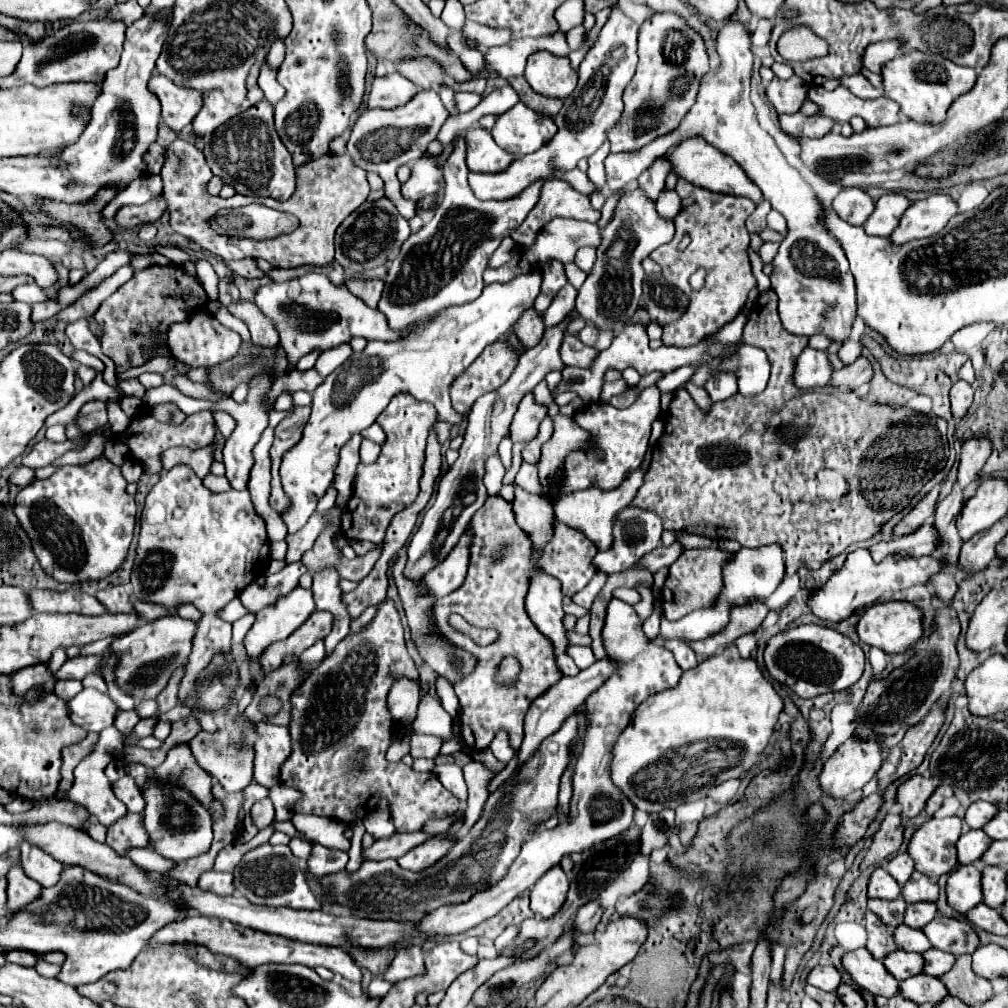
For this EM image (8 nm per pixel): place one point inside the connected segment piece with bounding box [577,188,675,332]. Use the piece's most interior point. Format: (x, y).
(611, 294)

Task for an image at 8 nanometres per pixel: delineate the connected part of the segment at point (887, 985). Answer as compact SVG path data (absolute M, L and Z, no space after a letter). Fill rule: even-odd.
M867 948L847 952L843 956L843 966L853 976L853 980L873 996L891 998L899 994L899 982L887 972L881 960L867 952Z

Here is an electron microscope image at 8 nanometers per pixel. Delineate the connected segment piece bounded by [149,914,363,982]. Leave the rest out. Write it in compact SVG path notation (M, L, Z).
M189 914L185 920L179 920L179 922L173 922L173 924L161 928L161 932L157 932L157 936L153 936L153 940L149 942L149 948L161 946L161 944L201 944L201 946L207 946L211 952L233 956L251 968L257 968L261 964L303 964L309 968L317 968L317 966L329 968L331 972L341 974L349 982L361 982L361 978L363 978L361 968L357 968L357 964L353 964L353 958L341 946L325 946L325 944L289 940L285 936L273 936L267 932L241 928L237 924L231 924L229 920L207 918L207 916L197 916L197 914Z

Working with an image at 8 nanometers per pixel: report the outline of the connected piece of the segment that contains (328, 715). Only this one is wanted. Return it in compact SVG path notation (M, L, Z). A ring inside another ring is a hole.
M387 598L379 604L373 620L363 626L361 632L343 638L333 650L333 654L329 654L317 668L313 668L305 684L301 684L301 688L297 688L297 692L293 694L293 720L289 724L289 732L293 738L293 754L281 766L281 784L293 786L303 792L295 814L323 814L327 818L351 824L353 820L371 814L373 806L381 798L387 798L397 832L417 832L423 830L427 820L445 818L461 806L459 800L443 788L434 773L419 774L413 772L409 766L399 766L385 760L385 750L389 748L393 736L393 718L387 712L385 700L391 684L401 674L409 678L419 676L411 656L407 654L399 612L393 600ZM359 750L367 752L361 770L355 768L357 762L353 760Z

